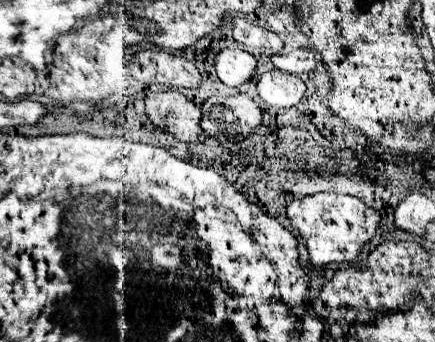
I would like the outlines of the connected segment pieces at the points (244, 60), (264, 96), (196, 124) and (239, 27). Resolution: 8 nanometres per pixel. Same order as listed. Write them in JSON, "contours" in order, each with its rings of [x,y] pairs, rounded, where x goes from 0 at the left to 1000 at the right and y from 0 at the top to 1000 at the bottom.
{"contours":[[[[524,137],[524,143],[510,143],[497,155],[492,196],[497,196],[497,213],[515,249],[547,254],[584,219],[589,173],[561,143]]],[[[625,202],[593,225],[589,266],[598,289],[611,295],[621,313],[648,319],[648,313],[680,307],[703,272],[703,249],[685,219]]],[[[359,266],[336,278],[336,330],[345,354],[409,401],[414,412],[464,412],[460,313],[409,266]]],[[[533,50],[529,67],[533,67],[533,108],[547,126],[566,132],[570,143],[616,143],[625,155],[644,155],[653,137],[648,114],[634,96],[598,73],[584,73],[561,50]]]]}

